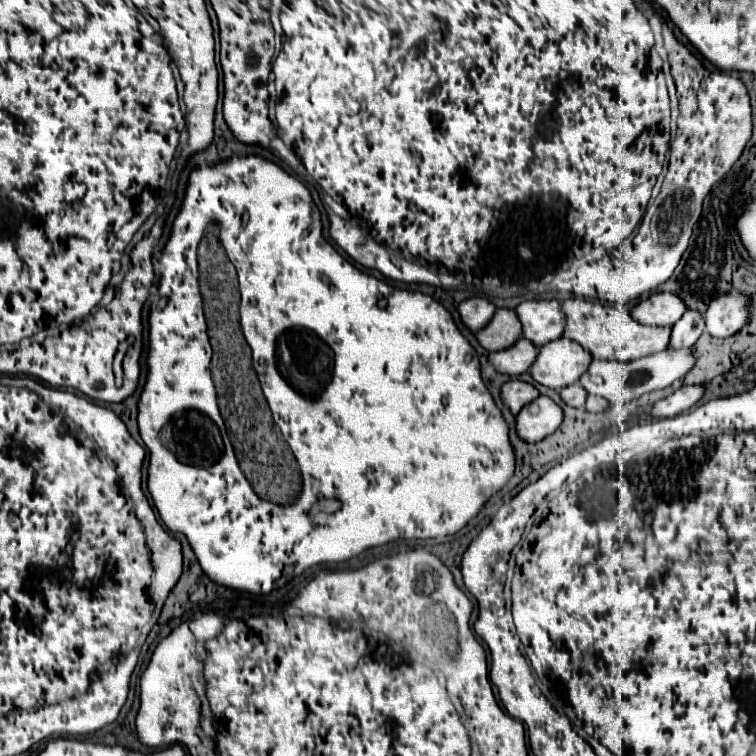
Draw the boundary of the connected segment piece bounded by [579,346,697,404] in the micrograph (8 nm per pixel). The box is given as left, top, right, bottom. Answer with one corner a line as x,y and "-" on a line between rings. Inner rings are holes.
689,346
689,348
665,348
663,352
645,356
641,360
631,360
627,364
621,364
617,360
593,360
593,364
581,376
579,382
589,394
605,396
611,404
615,404
615,402
627,404
627,402
639,398
641,394
667,388
675,380
683,378
689,372
689,368
693,368
695,358
697,358
695,346

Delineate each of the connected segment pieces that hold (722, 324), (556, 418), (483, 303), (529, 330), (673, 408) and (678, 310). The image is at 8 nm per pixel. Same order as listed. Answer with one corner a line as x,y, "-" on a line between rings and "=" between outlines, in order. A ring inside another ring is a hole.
727,292
713,298
705,312
707,332
715,338
737,334
747,324
751,306
751,298
741,296
739,292
=
539,396
517,414
517,432
527,442
539,442
553,434
563,422
563,408
549,396
=
473,296
473,298
467,298
459,304
459,314
461,314
463,324
469,330
479,332
493,318
495,304
483,296
=
527,300
515,308
521,324
523,338
531,340
537,348
561,338
565,330
565,314
561,312
561,300
=
689,384
689,386
681,386
677,388
671,396
659,400
651,414
655,418
665,418
665,416
675,416
675,414
681,414
689,408
693,408
705,394
705,384
=
655,292
643,302
635,304
631,308
633,318
647,326
665,326
675,324
683,312
685,304
681,304
679,296
673,296
673,292

